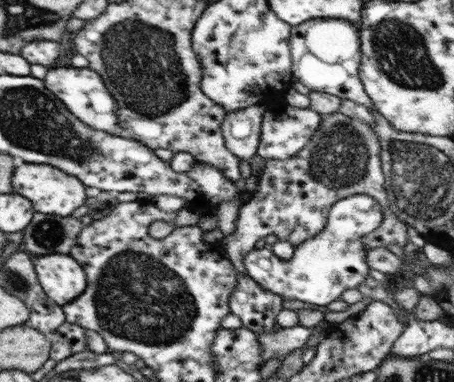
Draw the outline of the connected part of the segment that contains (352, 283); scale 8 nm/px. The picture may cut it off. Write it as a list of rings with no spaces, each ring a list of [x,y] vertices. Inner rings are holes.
[[[365,194],[336,201],[329,210],[324,230],[294,247],[294,256],[289,261],[279,259],[268,247],[255,248],[243,258],[246,273],[263,289],[282,299],[327,306],[339,300],[343,291],[357,288],[368,277],[370,267],[365,254],[372,231],[383,221],[382,209],[377,200]]]

